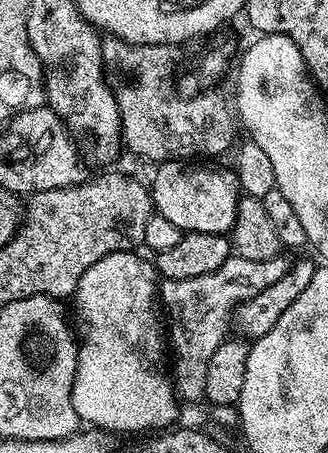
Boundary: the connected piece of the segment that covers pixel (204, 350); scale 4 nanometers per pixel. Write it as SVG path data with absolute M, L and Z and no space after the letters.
M231 254L227 262L223 262L223 266L211 274L199 274L199 278L160 281L159 300L167 313L167 336L171 341L172 355L173 352L177 355L175 388L184 399L186 396L189 400L200 401L204 397L211 356L230 335L229 315L236 310L237 304L256 301L260 292L267 290L267 286L275 286L275 282L287 274L291 265L287 256L282 254L267 258L267 262L251 262L251 258Z

